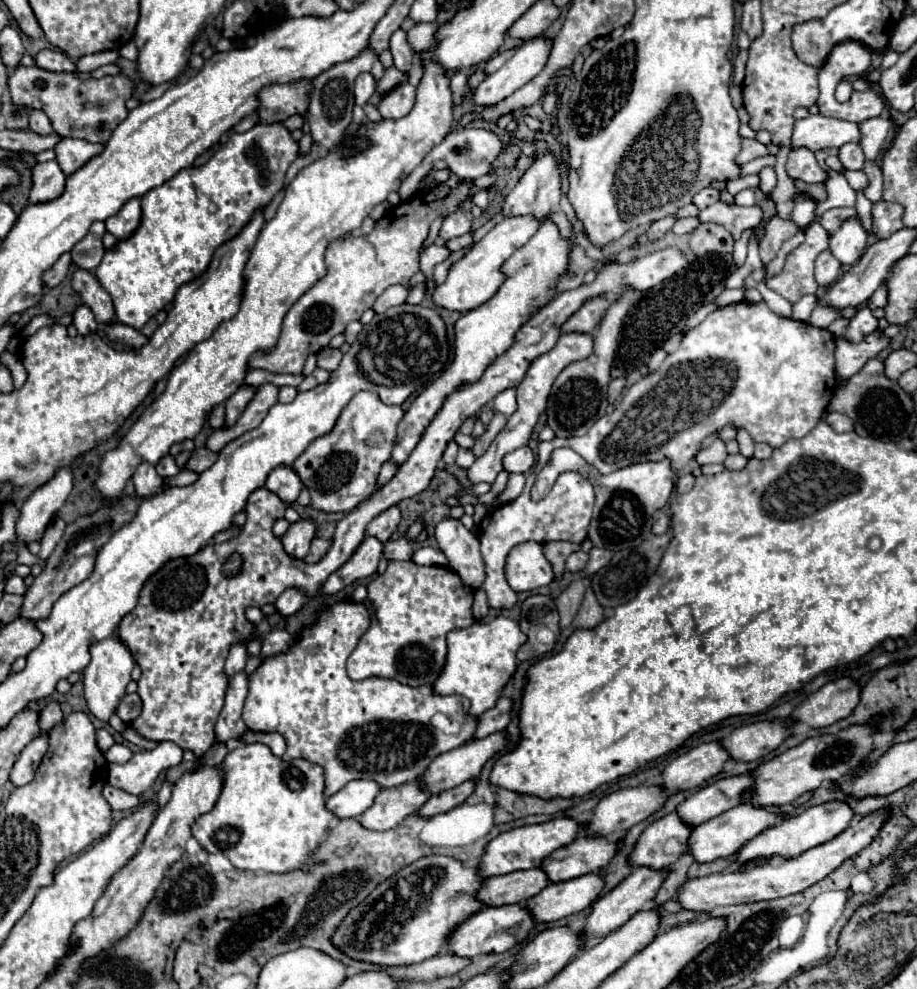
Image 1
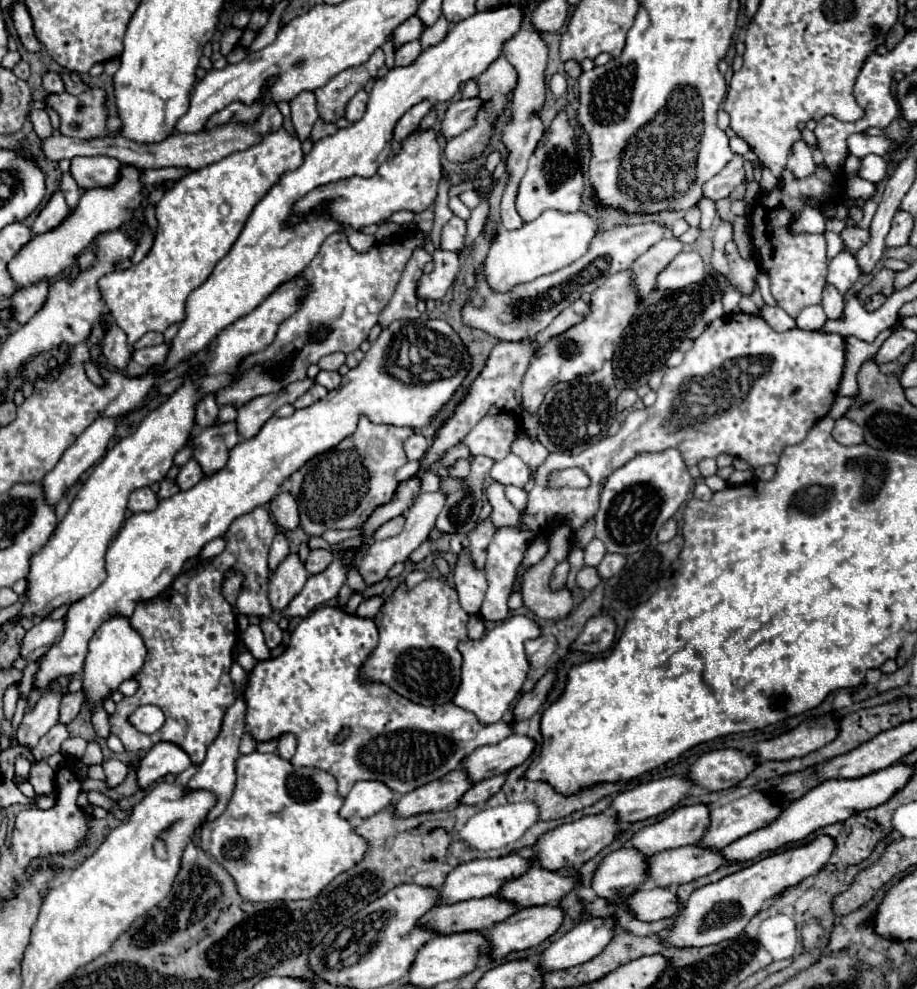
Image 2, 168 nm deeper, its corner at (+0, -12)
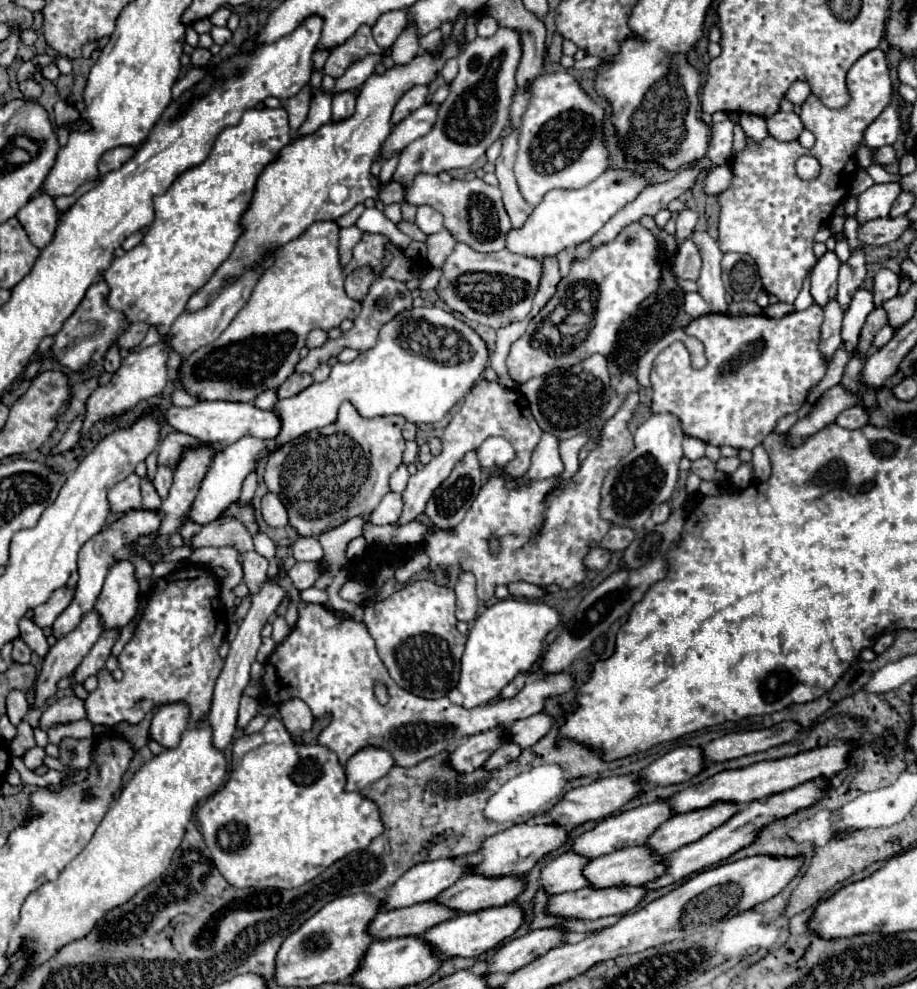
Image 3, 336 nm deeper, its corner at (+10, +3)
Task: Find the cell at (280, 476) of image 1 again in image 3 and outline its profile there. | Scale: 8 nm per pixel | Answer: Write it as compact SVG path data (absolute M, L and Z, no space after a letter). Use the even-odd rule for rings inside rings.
M267 492L263 496L261 512L263 512L263 518L269 526L273 526L273 528L287 526L287 510L283 508L283 502L279 500L279 496L275 496L273 492Z

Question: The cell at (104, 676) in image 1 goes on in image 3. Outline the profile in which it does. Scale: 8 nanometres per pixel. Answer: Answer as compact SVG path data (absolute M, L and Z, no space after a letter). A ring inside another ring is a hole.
M117 562L105 578L103 590L95 602L95 612L103 620L103 630L125 628L137 610L139 584L133 578L131 562Z

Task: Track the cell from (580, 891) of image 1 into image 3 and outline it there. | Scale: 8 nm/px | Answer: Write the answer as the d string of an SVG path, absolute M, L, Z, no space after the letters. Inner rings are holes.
M505 904L503 908L485 908L483 912L469 912L469 914L457 914L431 930L427 930L425 940L441 952L441 956L465 956L473 958L479 956L491 948L497 948L505 938L511 938L517 928L525 922L525 912L517 904Z

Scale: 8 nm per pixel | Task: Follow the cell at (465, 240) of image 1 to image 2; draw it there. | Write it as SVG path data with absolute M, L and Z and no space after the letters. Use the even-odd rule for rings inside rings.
M435 249L433 263L435 263L435 269L431 273L423 273L421 279L417 281L417 297L423 301L443 299L459 271L459 257L453 251Z

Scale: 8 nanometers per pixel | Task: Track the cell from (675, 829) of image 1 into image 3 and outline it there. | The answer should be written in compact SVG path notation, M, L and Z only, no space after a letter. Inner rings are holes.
M575 852L557 856L541 870L543 888L549 894L561 894L561 892L585 888L587 880L583 880L583 868L589 862L591 860L583 860L583 856L575 856Z

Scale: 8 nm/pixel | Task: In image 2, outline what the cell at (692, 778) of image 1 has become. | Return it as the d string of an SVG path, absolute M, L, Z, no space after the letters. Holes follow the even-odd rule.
M687 775L641 783L631 791L619 793L611 803L611 809L615 811L619 823L643 821L673 809L681 799L687 797L691 787L693 783L689 783Z

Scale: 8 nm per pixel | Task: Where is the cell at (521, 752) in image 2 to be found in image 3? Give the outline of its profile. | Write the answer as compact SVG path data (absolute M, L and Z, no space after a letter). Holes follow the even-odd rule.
M541 712L525 720L515 720L511 722L511 740L515 740L515 744L519 744L521 748L529 748L549 732L553 722L555 720L551 716Z

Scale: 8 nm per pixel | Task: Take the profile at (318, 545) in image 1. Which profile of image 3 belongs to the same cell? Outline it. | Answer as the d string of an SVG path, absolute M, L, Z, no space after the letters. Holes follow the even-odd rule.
M297 538L291 546L295 560L321 560L323 548L317 538Z

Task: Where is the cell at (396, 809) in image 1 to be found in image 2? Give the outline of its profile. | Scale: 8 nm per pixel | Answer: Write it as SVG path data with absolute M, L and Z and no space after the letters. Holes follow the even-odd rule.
M455 769L443 775L441 779L427 783L425 787L417 787L417 791L411 791L409 795L401 795L397 799L395 811L397 815L417 815L425 811L441 811L441 809L451 809L453 805L459 803L459 799L465 795L465 791L473 783L467 777L465 769Z

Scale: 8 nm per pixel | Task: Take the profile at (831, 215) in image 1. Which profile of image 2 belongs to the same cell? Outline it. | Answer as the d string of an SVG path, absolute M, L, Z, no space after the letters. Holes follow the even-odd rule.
M847 227L847 229L843 229L841 239L843 239L843 245L855 253L869 241L869 231L859 229L859 227Z

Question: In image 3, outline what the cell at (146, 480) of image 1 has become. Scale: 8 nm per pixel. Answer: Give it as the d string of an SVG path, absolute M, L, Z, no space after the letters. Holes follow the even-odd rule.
M131 474L127 476L123 482L115 484L107 498L109 498L109 504L111 504L111 510L117 512L117 514L123 514L131 508L141 508L141 490L139 490L139 482L141 478L137 474Z

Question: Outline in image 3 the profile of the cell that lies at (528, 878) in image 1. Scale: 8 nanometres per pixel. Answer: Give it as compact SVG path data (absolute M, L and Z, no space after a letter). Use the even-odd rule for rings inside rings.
M429 900L405 908L379 912L369 924L369 932L375 936L375 940L385 940L393 936L421 936L423 932L427 932L427 928L433 928L435 924L441 924L455 914L457 912L451 912L451 908L447 908L445 904Z

